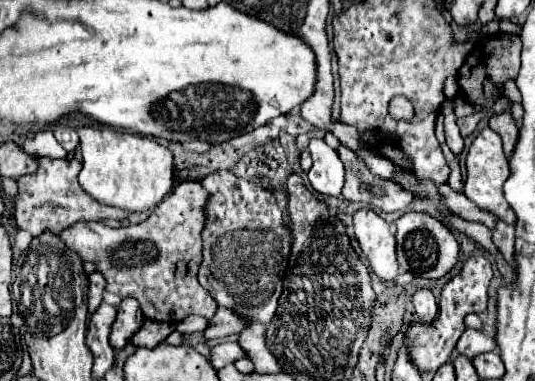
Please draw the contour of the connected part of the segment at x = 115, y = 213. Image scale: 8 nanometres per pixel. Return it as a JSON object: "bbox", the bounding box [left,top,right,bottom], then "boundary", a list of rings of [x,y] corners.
{"bbox":[16,157,130,237],"boundary":[[[40,157],[40,167],[36,173],[24,175],[18,179],[18,197],[16,197],[16,225],[20,229],[30,231],[34,237],[44,233],[46,229],[54,229],[54,233],[62,233],[70,225],[78,221],[102,221],[102,219],[128,219],[130,213],[118,207],[102,205],[96,199],[88,197],[78,183],[80,161],[78,159],[50,159]]]}

